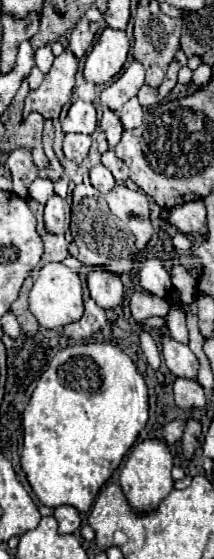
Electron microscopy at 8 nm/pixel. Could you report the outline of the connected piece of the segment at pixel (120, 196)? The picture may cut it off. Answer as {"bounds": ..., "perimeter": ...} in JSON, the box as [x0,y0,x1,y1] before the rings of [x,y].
{"bounds":[70,164,154,274],"perimeter":[[[98,164],[90,170],[90,182],[86,178],[74,188],[70,232],[80,248],[78,260],[84,266],[102,266],[104,270],[114,274],[130,272],[136,254],[148,244],[154,232],[150,224],[148,198],[144,192],[130,190],[124,184],[118,184],[114,188],[114,176],[104,164]]]}

